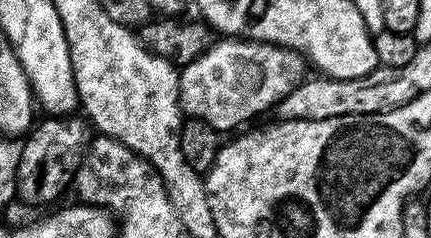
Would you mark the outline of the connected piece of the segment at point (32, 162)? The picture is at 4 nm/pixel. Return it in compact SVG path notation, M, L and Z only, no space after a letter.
M80 114L66 116L49 115L35 125L23 137L21 146L21 162L17 170L16 195L29 206L35 204L55 205L64 191L73 187L78 170L88 152L88 145L94 139L93 129L89 121Z

